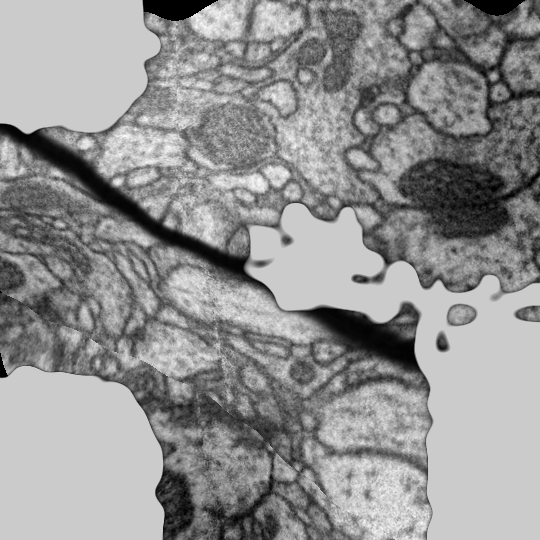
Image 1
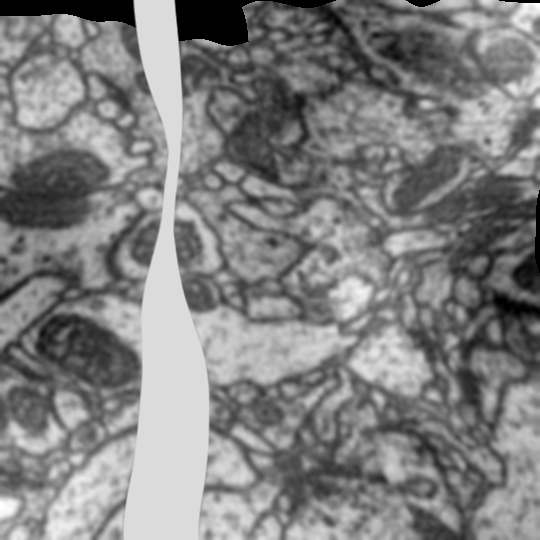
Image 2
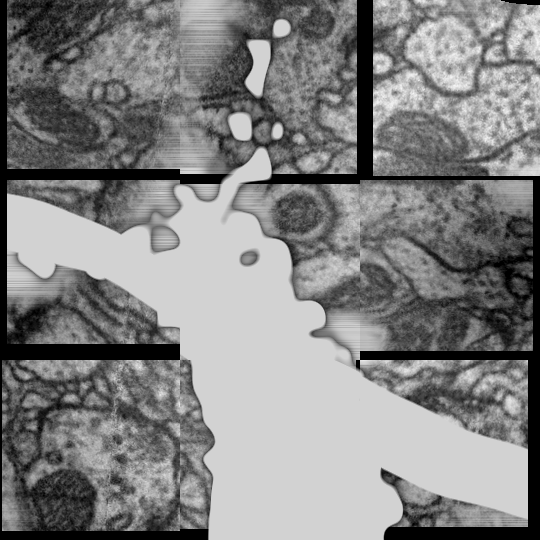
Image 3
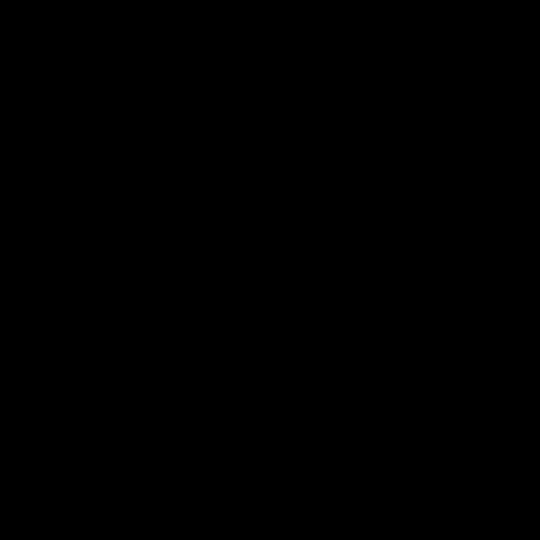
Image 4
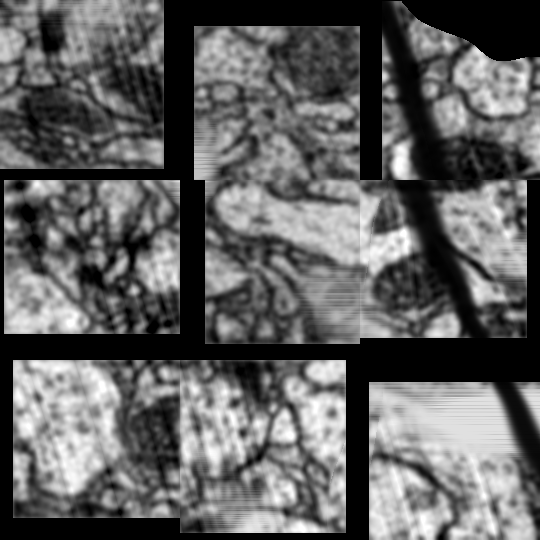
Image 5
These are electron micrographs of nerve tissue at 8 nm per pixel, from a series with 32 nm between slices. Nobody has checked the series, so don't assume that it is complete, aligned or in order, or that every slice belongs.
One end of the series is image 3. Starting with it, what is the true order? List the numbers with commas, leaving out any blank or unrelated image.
3, 2, 5, 1

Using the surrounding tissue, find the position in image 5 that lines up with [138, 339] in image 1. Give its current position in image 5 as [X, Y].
[141, 248]

